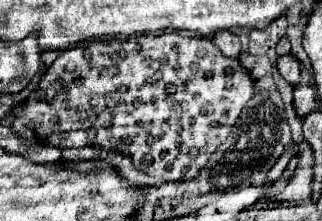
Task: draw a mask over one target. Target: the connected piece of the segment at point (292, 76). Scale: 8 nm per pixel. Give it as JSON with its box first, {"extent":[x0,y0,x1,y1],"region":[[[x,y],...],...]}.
{"extent":[278,55,300,87],"region":[[[292,55],[278,57],[278,73],[292,85],[296,87],[300,83],[300,65]]]}

